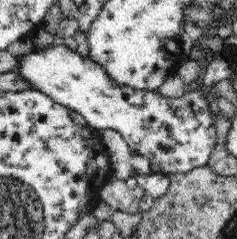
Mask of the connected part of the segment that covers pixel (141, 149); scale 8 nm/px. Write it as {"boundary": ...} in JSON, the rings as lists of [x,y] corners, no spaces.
{"boundary":[[[62,42],[35,48],[32,52],[19,56],[18,62],[18,75],[25,82],[29,82],[33,90],[41,91],[71,112],[79,113],[95,132],[101,129],[119,132],[128,144],[132,156],[147,157],[152,165],[157,165],[165,174],[187,173],[191,169],[207,166],[213,149],[218,145],[214,127],[217,110],[206,95],[206,88],[203,85],[188,88],[179,98],[167,98],[157,91],[133,90],[127,86],[119,86],[107,76],[107,71],[101,65],[67,48]]]}

